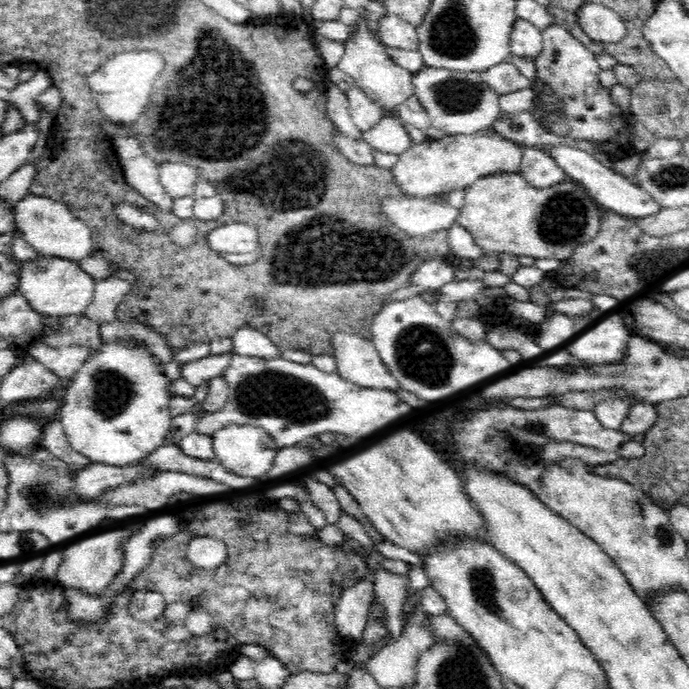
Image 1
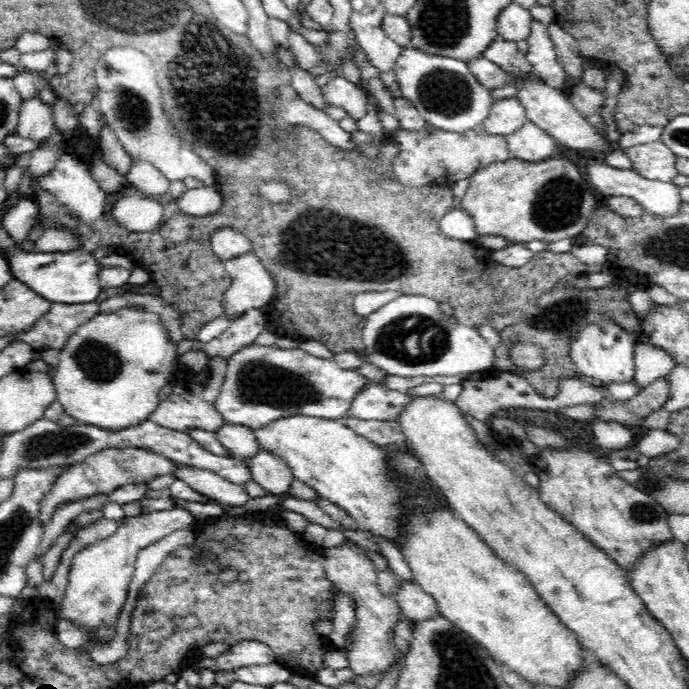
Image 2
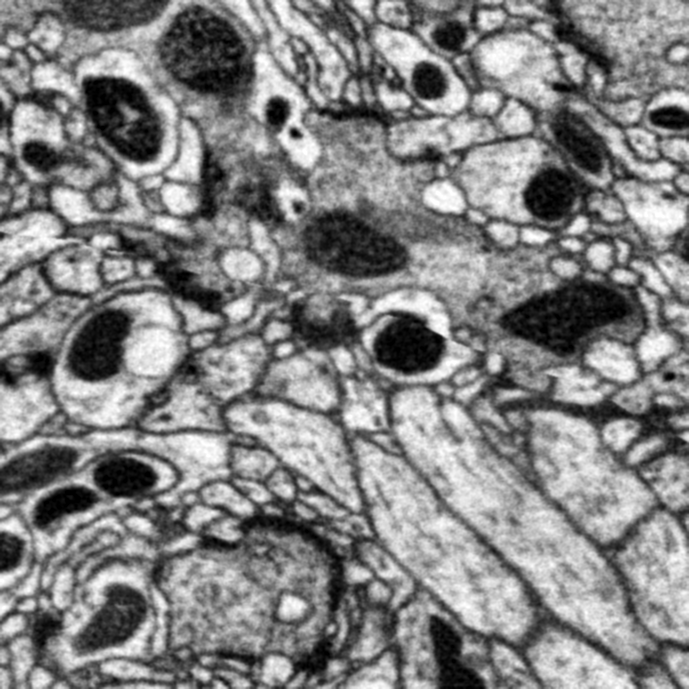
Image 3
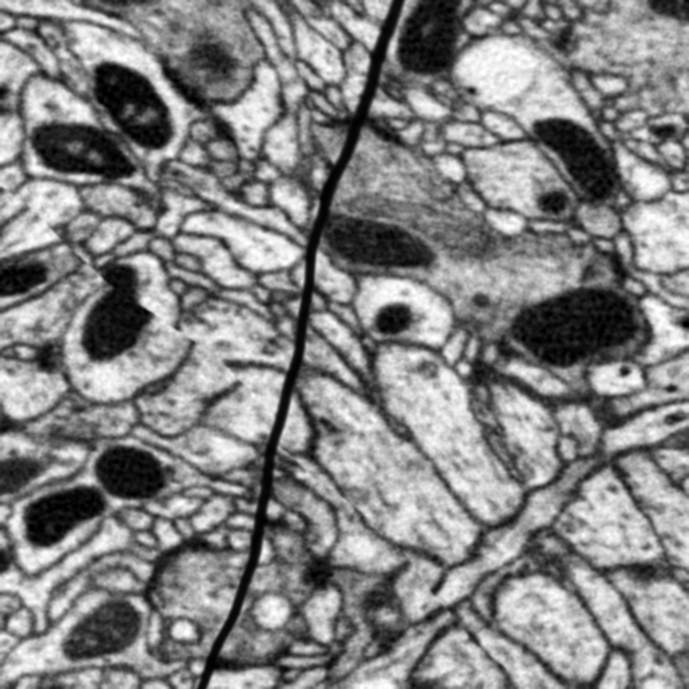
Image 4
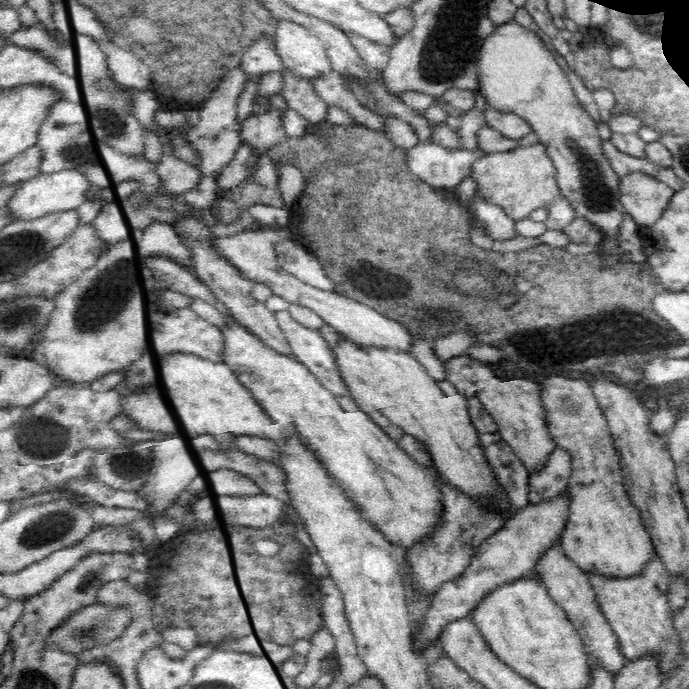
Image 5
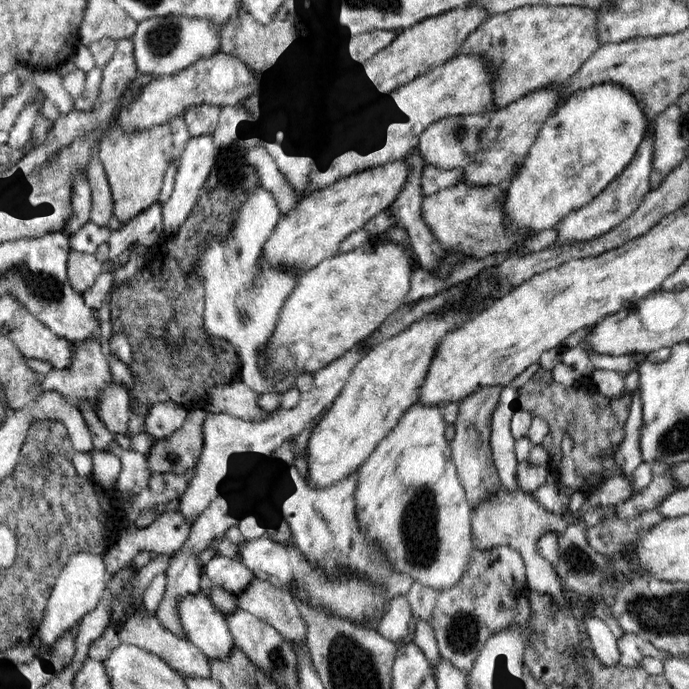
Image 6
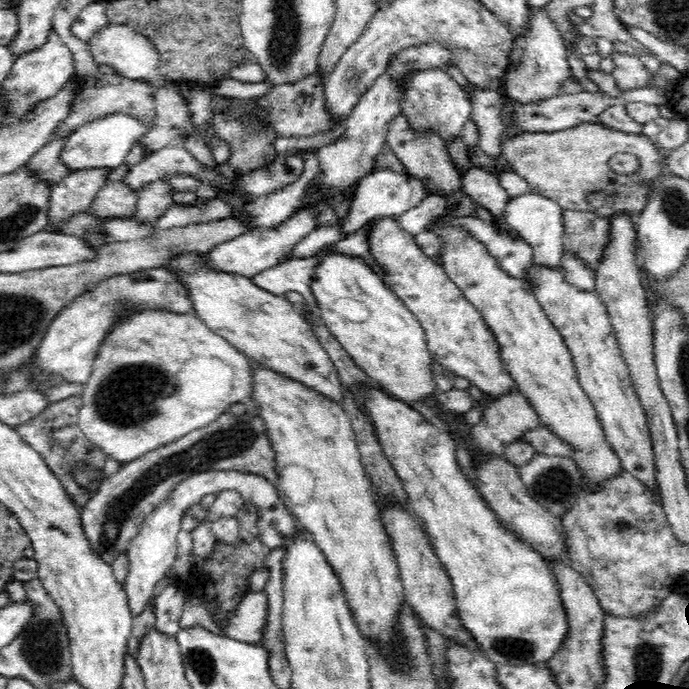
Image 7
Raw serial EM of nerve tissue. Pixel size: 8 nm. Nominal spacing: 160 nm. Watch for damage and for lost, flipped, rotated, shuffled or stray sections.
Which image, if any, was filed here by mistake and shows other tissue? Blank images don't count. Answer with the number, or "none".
none

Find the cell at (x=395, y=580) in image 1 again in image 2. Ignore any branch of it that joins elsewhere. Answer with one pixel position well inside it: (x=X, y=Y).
(x=349, y=568)

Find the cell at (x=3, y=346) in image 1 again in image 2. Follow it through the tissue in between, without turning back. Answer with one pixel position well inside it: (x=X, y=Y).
(x=13, y=311)

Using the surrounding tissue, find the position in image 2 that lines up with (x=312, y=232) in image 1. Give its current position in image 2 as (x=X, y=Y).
(x=308, y=227)

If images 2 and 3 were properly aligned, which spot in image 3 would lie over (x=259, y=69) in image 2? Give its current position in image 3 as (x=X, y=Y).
(x=257, y=42)

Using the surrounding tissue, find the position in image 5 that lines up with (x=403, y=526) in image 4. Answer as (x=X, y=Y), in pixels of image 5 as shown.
(x=408, y=539)

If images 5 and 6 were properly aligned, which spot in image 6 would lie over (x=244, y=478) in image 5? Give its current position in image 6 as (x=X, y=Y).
(x=490, y=410)

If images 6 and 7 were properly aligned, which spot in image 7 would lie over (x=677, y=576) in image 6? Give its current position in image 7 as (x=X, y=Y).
(x=82, y=656)

